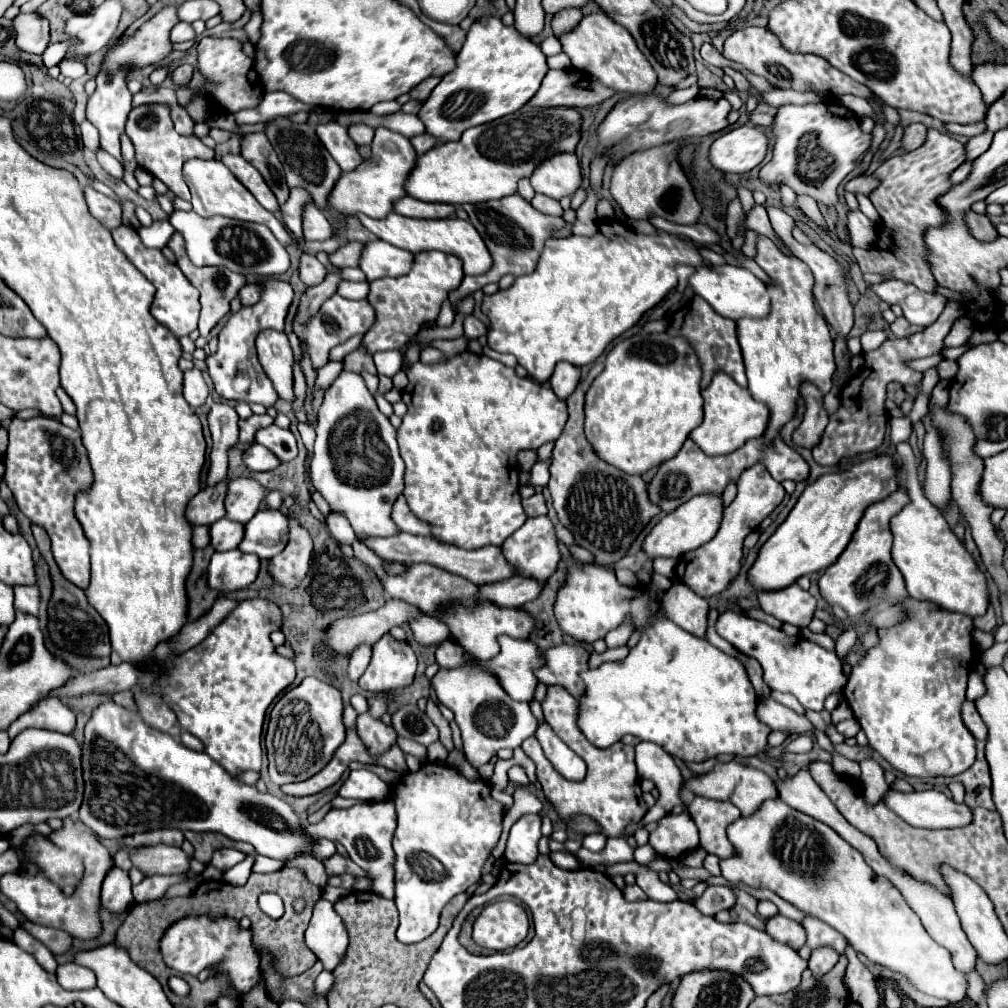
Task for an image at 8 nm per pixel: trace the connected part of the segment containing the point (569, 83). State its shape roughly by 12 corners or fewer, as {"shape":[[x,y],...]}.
{"shape":[[549,70],[531,106],[601,104],[615,96],[587,92],[579,70]]}

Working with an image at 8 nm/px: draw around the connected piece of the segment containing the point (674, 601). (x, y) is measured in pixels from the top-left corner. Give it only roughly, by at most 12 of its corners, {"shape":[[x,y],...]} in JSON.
{"shape":[[675,582],[661,600],[663,616],[705,638],[709,604]]}

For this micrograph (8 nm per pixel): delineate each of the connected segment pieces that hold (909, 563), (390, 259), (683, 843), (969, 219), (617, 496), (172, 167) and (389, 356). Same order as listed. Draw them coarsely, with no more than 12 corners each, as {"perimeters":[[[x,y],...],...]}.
{"perimeters":[[[897,444],[911,502],[891,518],[891,556],[913,600],[983,616],[983,572],[923,496]],[[385,240],[361,256],[367,280],[405,276],[415,254]],[[687,813],[667,814],[651,832],[653,850],[679,860],[699,845]],[[965,212],[969,232],[981,242],[993,242],[993,222],[985,214]],[[581,378],[553,448],[559,522],[613,566],[661,510],[585,438]],[[165,104],[135,106],[127,120],[141,168],[191,200],[181,166],[215,159],[175,132]],[[407,350],[377,352],[375,366],[379,376],[393,378],[401,370]]]}

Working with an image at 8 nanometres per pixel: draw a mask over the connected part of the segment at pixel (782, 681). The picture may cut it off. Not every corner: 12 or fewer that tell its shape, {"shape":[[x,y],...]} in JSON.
{"shape":[[725,610],[715,630],[771,690],[821,712],[847,684],[837,654]]}

